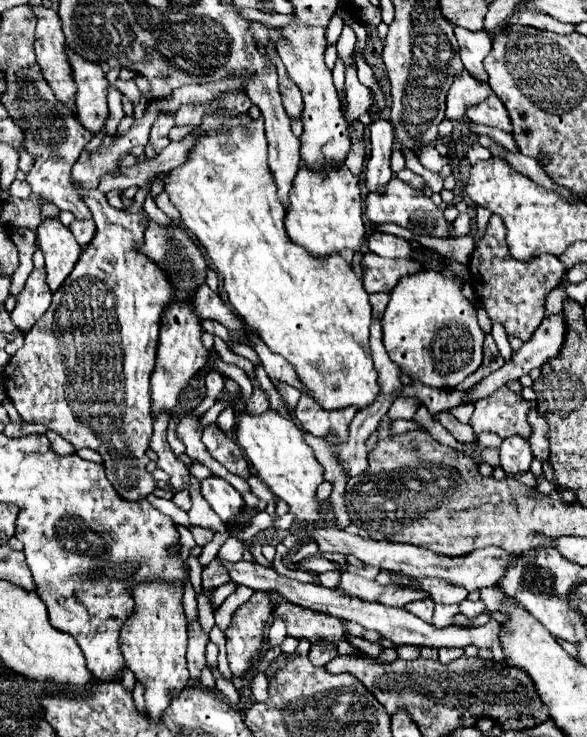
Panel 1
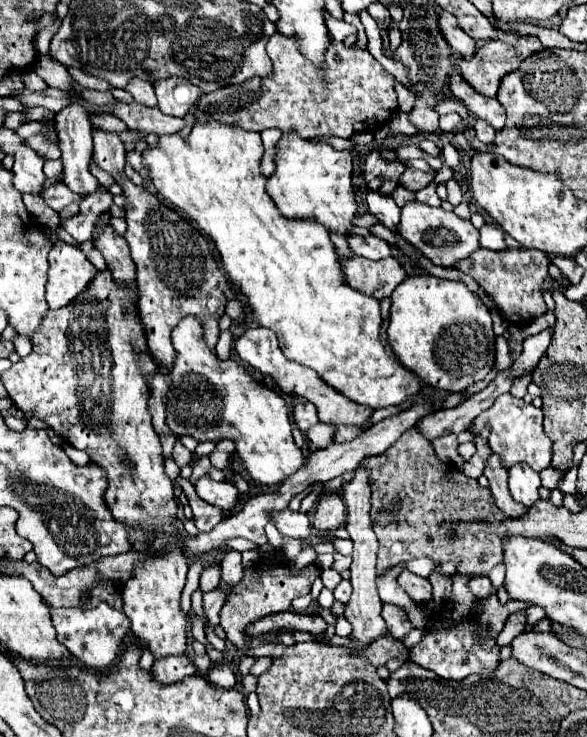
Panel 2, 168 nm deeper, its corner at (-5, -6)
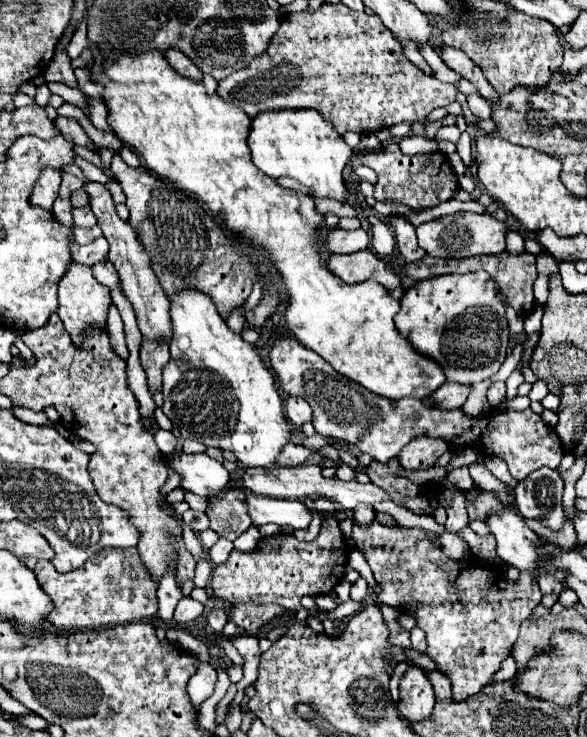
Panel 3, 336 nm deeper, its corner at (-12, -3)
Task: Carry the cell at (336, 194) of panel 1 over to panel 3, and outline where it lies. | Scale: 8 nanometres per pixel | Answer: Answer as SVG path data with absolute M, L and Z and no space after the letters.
M284 109L260 113L252 121L248 137L254 165L270 177L292 177L310 189L312 197L334 199L346 203L348 189L344 185L342 171L352 157L346 141L334 131L334 127L312 109Z

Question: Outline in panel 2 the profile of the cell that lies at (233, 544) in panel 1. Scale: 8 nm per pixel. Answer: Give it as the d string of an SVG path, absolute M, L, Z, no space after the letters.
M209 566L203 570L201 574L201 584L199 584L199 590L205 594L205 592L211 592L213 586L217 586L221 580L221 570L219 566Z

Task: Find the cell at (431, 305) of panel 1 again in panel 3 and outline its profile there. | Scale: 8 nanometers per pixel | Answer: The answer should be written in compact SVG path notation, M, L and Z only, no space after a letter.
M464 273L464 275L440 275L436 279L424 279L424 283L414 283L408 287L400 299L400 311L394 317L398 333L412 343L418 353L434 359L446 375L446 381L472 385L490 379L502 367L508 353L508 323L504 317L504 307L496 297L496 283L488 273Z

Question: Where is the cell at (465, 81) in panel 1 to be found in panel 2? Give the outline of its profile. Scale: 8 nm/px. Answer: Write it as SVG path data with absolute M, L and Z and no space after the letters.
M523 36L517 46L489 40L477 48L473 58L459 58L457 68L479 94L495 96L501 78L509 72L515 72L525 58L541 50L543 44L533 36Z

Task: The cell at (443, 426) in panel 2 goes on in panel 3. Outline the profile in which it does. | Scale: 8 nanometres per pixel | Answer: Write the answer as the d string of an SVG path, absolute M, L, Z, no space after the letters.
M420 435L420 439L412 439L412 443L400 451L398 461L406 469L428 469L444 451L448 451L448 443L444 443L444 439Z

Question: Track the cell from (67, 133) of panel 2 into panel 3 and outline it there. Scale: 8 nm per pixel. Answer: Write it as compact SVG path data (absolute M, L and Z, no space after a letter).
M86 181L84 185L84 191L88 193L88 199L90 199L90 209L92 213L96 215L98 219L98 225L104 233L104 237L108 239L110 243L110 253L108 253L108 259L114 263L118 275L120 275L120 283L122 283L122 289L124 289L124 295L130 299L130 303L134 305L134 313L136 313L136 319L138 319L138 327L142 331L144 337L148 339L164 339L164 337L170 337L172 335L172 321L170 321L170 301L164 293L164 289L160 287L152 267L150 267L150 259L148 255L144 253L142 245L138 243L138 235L136 231L126 223L122 221L118 215L116 215L116 209L114 209L114 201L112 201L112 195L108 193L106 185L104 183L96 183L96 181Z

